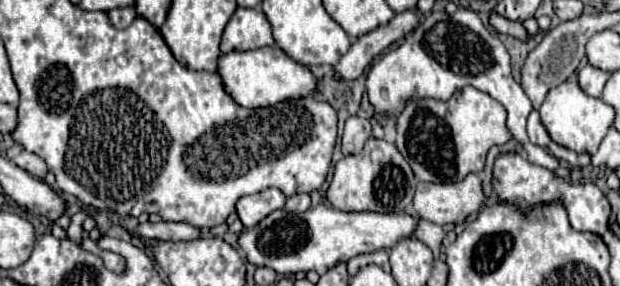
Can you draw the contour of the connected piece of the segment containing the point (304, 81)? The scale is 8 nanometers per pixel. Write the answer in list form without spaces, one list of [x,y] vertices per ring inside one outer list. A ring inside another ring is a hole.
[[[262,47],[254,51],[226,53],[218,59],[216,73],[220,75],[222,85],[226,93],[234,99],[234,103],[238,103],[240,107],[248,107],[248,109],[268,107],[268,105],[276,105],[286,99],[298,99],[298,97],[310,95],[318,81],[316,75],[308,67],[292,61],[278,47]]]

